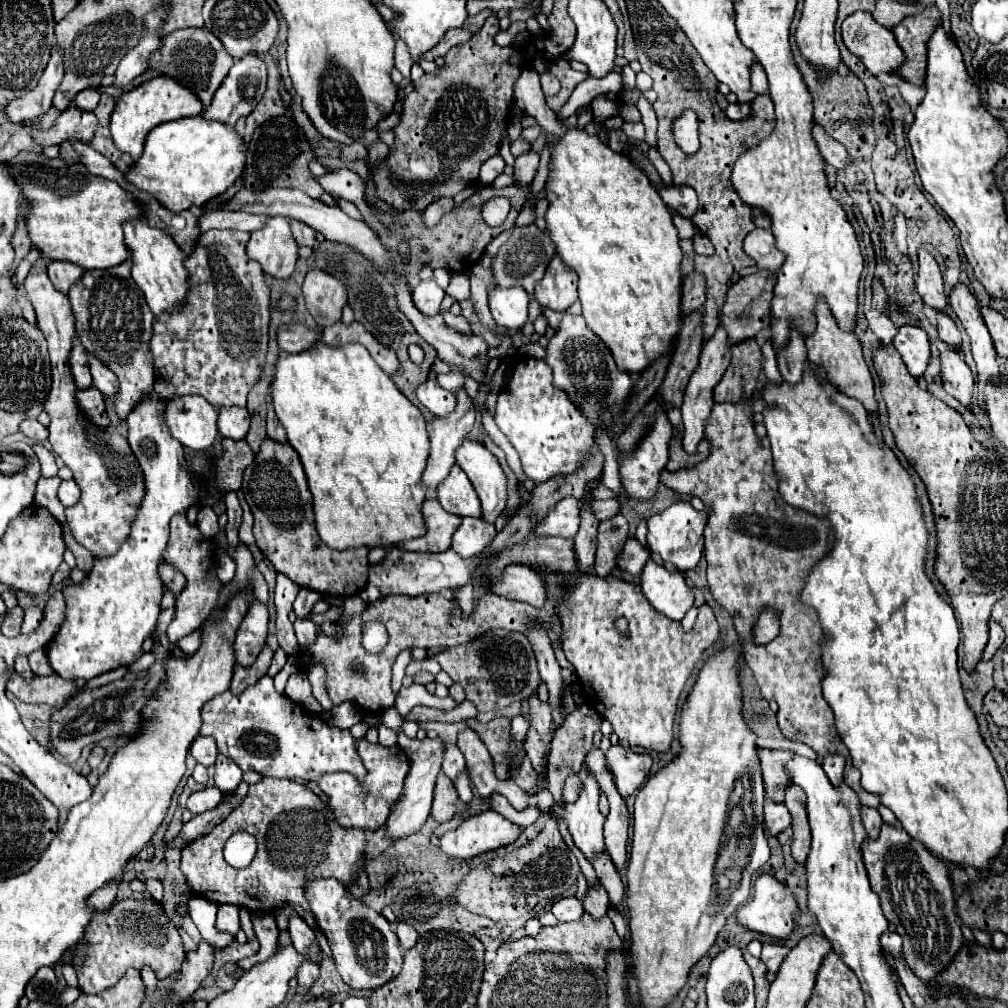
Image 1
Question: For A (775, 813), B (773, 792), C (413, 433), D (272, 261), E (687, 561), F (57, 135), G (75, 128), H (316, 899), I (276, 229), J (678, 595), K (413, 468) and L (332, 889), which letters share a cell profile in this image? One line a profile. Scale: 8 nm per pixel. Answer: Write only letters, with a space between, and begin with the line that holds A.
A
B
C K
D I
E
F G
H L
J

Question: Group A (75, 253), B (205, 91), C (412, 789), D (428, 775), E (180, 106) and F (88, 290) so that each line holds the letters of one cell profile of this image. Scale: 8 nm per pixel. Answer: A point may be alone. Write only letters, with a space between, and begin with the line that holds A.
A
B
C D
E
F

